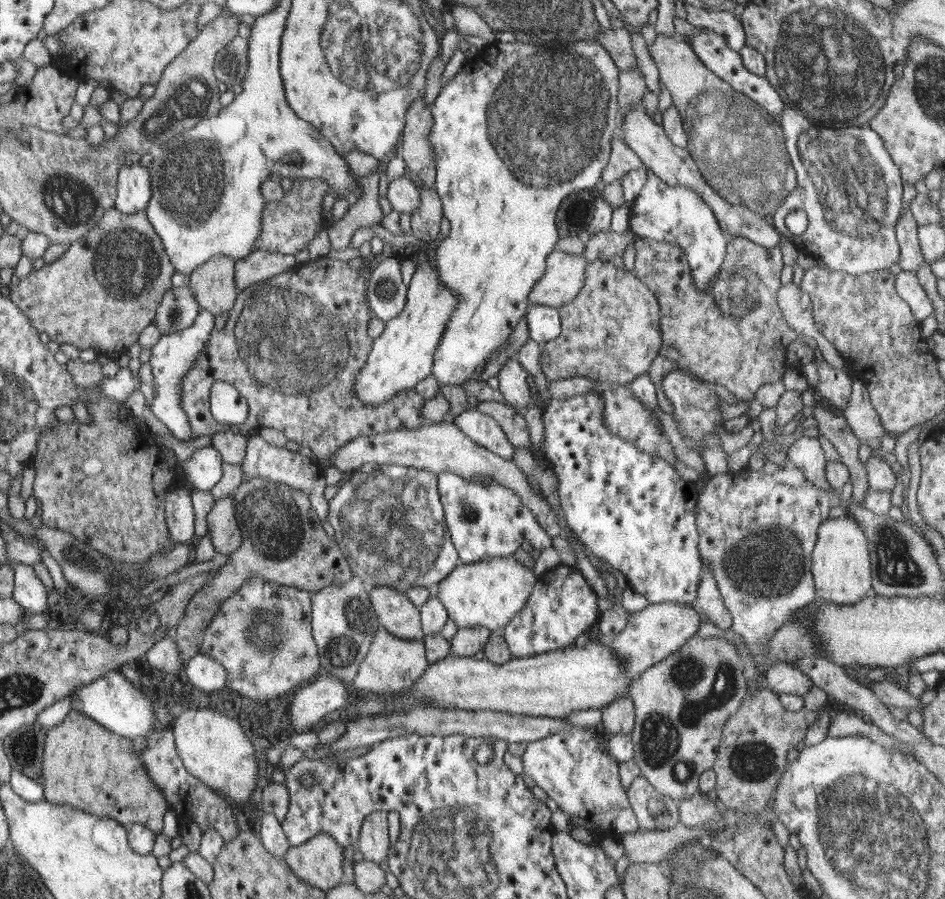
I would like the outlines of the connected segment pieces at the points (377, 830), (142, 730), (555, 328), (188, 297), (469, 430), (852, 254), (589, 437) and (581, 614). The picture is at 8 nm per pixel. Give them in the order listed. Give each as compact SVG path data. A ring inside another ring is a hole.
M373 811L374 816L369 816L366 824L362 824L362 833L357 840L356 848L363 854L367 861L380 863L386 860L386 852L390 848L388 840L388 822L386 822L386 812Z
M118 669L108 671L101 678L74 689L71 695L73 708L84 713L98 724L104 725L110 732L126 737L128 740L143 738L160 727L157 714L150 698L144 695L139 686L124 677Z
M534 305L526 318L529 339L541 345L555 340L561 333L561 321L556 307Z
M188 286L174 287L161 301L154 324L161 336L168 336L190 328L201 311Z
M468 408L456 417L453 423L477 444L490 449L506 460L512 459L515 448L494 417L487 416L477 409Z
M784 106L780 114L782 119L782 128L785 129L786 144L789 146L790 156L793 156L793 163L796 172L796 185L794 192L791 192L790 196L783 200L783 203L775 209L775 212L769 216L774 226L786 238L794 243L801 251L812 255L817 263L821 266L826 266L834 271L841 271L842 273L847 273L848 275L864 275L866 272L871 271L888 271L893 264L899 263L900 247L895 235L895 226L900 218L901 212L903 211L904 204L902 203L902 186L903 180L901 179L901 172L898 165L891 160L883 140L874 132L870 126L864 127L852 127L852 128L840 128L840 126L820 126L820 120L810 120L806 118L800 111L793 109L792 107ZM794 210L804 210L808 215L808 228L806 232L802 234L801 237L794 236L792 232L788 232L784 220L786 220L786 214L794 212Z
M592 390L584 392L583 395L572 396L572 398L552 399L550 404L546 406L542 414L542 424L544 429L544 452L546 462L558 477L558 496L560 497L560 506L562 512L566 516L567 526L572 532L577 534L577 538L588 547L588 550L598 558L603 558L617 568L627 578L628 583L632 584L632 588L642 596L648 599L650 604L675 602L683 605L692 605L697 599L697 588L700 584L700 549L698 548L698 532L694 524L694 508L697 508L696 498L699 497L699 487L697 480L692 481L690 486L686 480L682 480L682 476L678 476L678 472L674 470L673 465L668 461L662 460L656 453L647 453L639 449L632 441L623 439L616 433L611 433L605 422L602 413L604 413L604 400Z
M559 564L540 575L528 603L504 626L504 638L513 658L541 655L548 651L561 651L574 644L580 634L592 628L598 618L598 596L585 575L572 570L570 565Z

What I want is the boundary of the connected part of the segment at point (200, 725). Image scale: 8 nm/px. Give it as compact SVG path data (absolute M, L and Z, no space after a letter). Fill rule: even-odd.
M197 707L184 711L173 723L174 741L185 768L210 789L229 796L241 807L250 804L258 784L258 762L254 758L254 746L236 718L232 720L224 714L218 714L218 708Z

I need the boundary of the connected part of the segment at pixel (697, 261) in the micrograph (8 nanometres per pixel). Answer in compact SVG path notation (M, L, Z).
M649 174L640 194L629 212L629 236L655 242L673 242L683 250L689 263L690 278L695 295L708 292L712 276L718 272L726 256L726 236L713 209L691 188L668 185L659 176Z

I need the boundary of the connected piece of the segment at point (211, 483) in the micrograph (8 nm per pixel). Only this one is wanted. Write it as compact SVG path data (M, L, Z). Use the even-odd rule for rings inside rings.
M209 445L195 450L190 459L185 462L183 471L186 471L186 478L194 485L194 489L210 491L222 478L222 462L220 453L212 445Z

